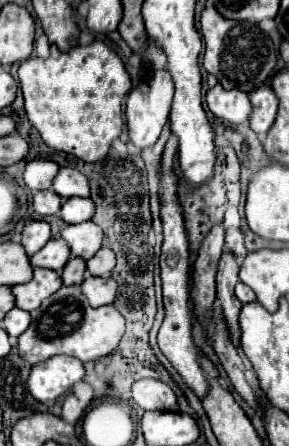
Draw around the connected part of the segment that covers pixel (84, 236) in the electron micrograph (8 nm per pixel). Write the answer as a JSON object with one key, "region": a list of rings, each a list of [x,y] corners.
{"region":[[[80,222],[62,230],[62,238],[68,242],[72,256],[80,256],[84,260],[92,258],[98,252],[102,246],[102,236],[102,228],[94,222]]]}

